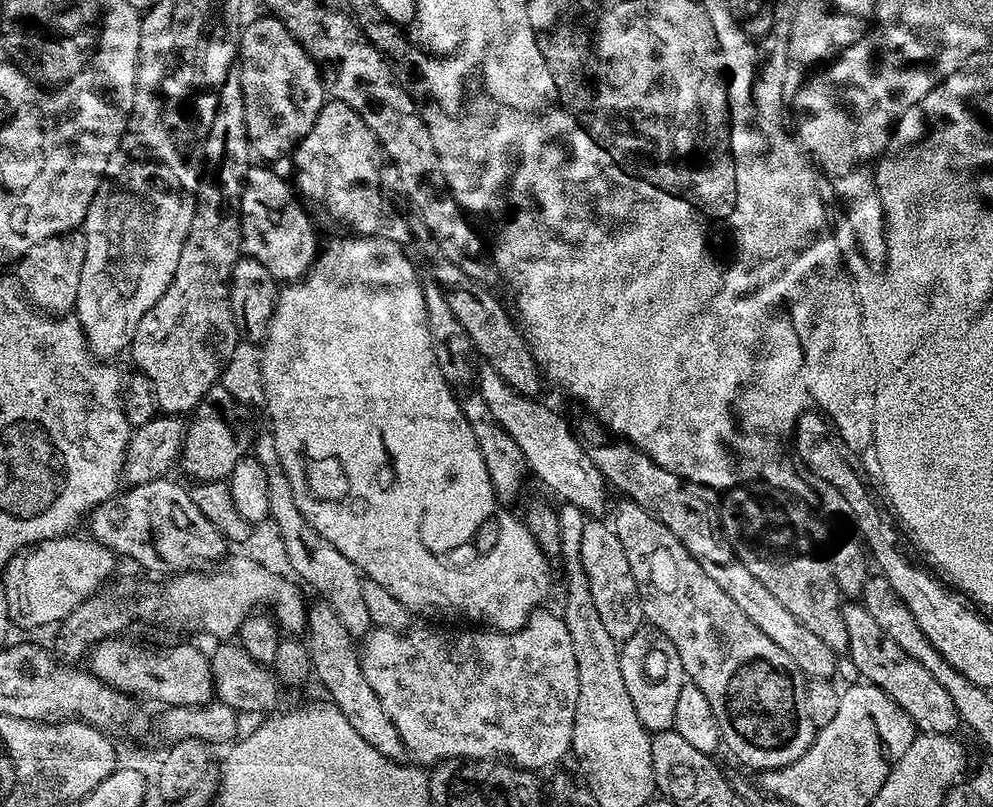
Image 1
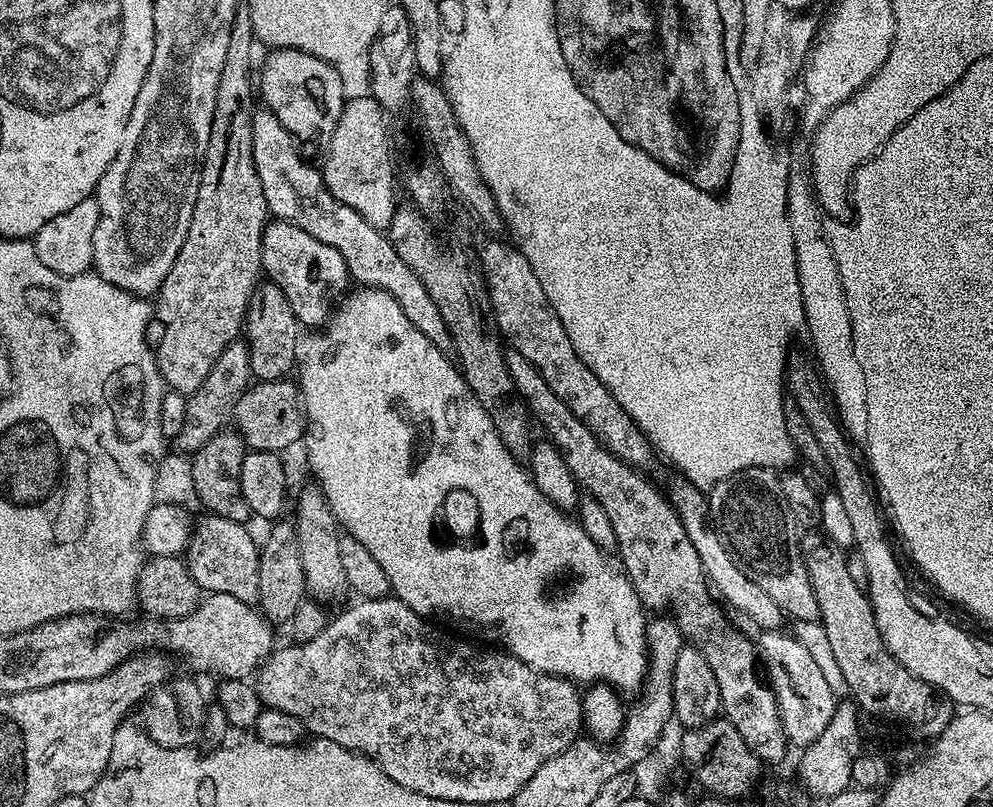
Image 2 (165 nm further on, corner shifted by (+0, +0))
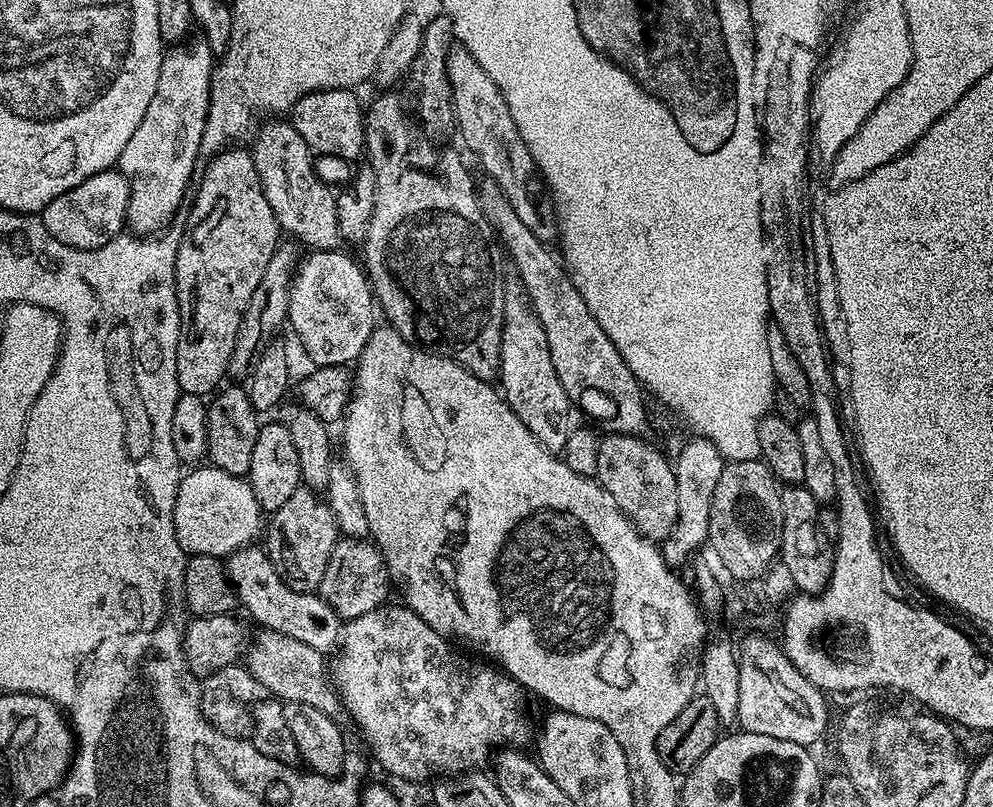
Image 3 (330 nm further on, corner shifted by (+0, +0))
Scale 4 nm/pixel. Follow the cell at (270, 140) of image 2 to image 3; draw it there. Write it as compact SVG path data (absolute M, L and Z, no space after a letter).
M276 118L273 124L259 125L255 133L256 141L250 144L252 161L258 170L258 178L262 182L262 190L266 194L266 202L270 202L270 210L274 210L274 218L285 233L288 232L301 245L309 244L312 250L336 250L341 247L342 237L336 221L337 193L331 192L320 181L318 173L312 169L314 153L298 134L291 122Z

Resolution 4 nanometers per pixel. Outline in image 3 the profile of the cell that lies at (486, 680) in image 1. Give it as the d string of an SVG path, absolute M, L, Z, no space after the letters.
M389 603L387 606L381 606L362 614L358 618L347 621L343 625L342 635L340 637L340 646L338 651L330 660L330 675L332 685L336 687L336 692L340 696L340 701L344 703L344 711L347 719L353 720L360 727L360 736L368 743L368 748L372 751L372 756L389 772L392 776L397 776L400 780L428 780L431 776L435 778L444 778L449 774L459 774L461 772L471 772L484 766L484 763L493 759L497 750L505 746L510 748L523 749L524 743L531 741L534 736L534 720L528 717L528 708L524 705L525 689L512 679L507 672L483 659L475 658L471 660L468 656L463 656L460 652L455 652L451 648L449 637L438 634L414 610L405 606L403 603Z

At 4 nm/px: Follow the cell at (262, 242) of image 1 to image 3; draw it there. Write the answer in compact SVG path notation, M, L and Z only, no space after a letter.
M312 250L297 263L288 288L288 320L304 347L304 352L313 361L313 365L325 368L335 364L351 365L359 360L366 342L374 331L372 324L372 308L374 312L374 297L372 285L368 283L367 275L359 263L356 264L344 253L344 250Z

